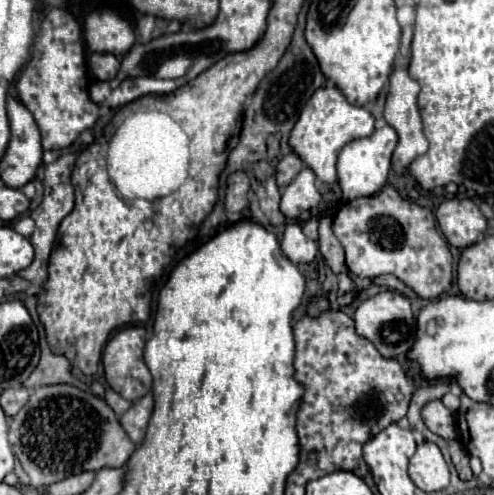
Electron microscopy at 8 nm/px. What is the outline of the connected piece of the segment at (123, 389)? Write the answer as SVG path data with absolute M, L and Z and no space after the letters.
M132 326L132 328L124 328L118 334L114 334L114 338L106 344L104 348L104 356L102 356L102 364L104 364L104 374L110 388L116 390L122 398L126 400L138 400L144 394L150 392L152 386L152 376L144 364L142 358L142 348L144 348L144 336L146 330L140 326Z

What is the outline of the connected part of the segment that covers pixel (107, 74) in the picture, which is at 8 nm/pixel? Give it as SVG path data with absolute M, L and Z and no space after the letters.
M92 54L88 60L90 74L98 80L112 80L118 74L120 62L112 54Z

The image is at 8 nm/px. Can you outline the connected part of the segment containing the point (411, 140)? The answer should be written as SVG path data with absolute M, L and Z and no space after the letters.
M394 66L392 74L390 74L390 92L386 96L386 106L384 106L384 120L396 130L398 134L398 146L394 150L394 156L392 156L392 166L394 170L404 170L410 166L410 162L424 154L428 150L428 140L424 136L424 130L422 130L422 120L420 120L420 114L418 114L418 94L420 94L420 86L416 80L410 78L408 74L408 66Z

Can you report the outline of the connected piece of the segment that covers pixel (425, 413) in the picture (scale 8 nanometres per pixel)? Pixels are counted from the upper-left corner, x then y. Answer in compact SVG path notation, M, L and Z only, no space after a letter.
M430 400L422 408L422 420L424 424L434 432L440 434L446 440L452 440L458 436L456 432L456 418L454 414L442 404L442 400Z

